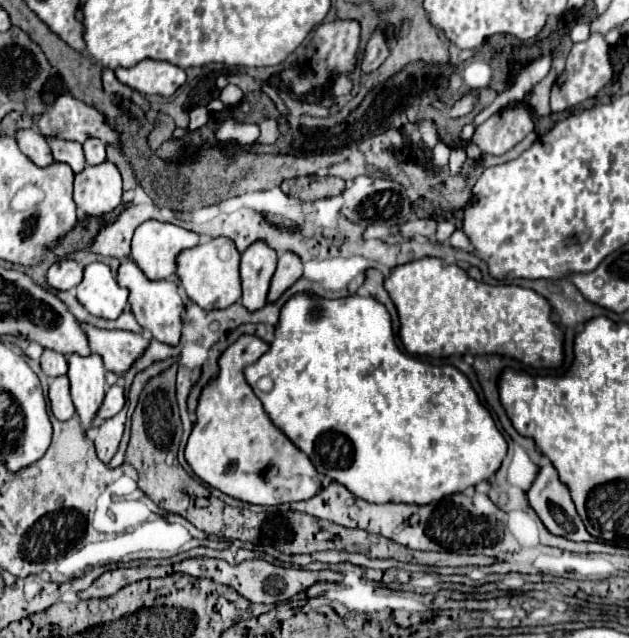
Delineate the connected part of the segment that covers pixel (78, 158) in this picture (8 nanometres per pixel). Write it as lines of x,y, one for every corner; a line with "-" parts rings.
49,137
49,145
51,145
55,161
69,165
73,173
81,173
85,169
85,155
81,151
81,143

